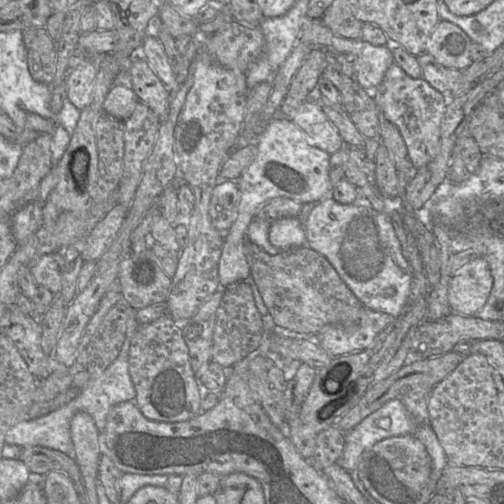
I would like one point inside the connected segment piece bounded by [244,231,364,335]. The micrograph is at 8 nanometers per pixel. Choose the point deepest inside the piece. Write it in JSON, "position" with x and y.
{"position":[303,292]}

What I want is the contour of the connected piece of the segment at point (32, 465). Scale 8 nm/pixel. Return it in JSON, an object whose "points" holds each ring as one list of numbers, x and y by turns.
{"points":[[42,446,22,447,19,459,29,468,33,476,45,476,52,471,64,473,74,484,78,495,85,488,77,462,68,455]]}

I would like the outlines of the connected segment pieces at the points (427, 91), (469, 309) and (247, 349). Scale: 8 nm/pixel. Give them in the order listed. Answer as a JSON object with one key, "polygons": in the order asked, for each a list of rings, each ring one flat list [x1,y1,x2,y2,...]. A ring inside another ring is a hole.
{"polygons":[[[392,63,387,69,383,80,372,91,372,96,387,120,399,129,407,146,408,158,418,170,427,165,438,154,441,139,441,124,446,110,449,97,433,88,423,78,410,77,399,65]],[[483,257,475,258,450,277,448,301,453,313,475,316,491,292,493,278,487,261]],[[245,281,225,289,213,334,212,360,224,369,232,367,240,360,257,351,262,341,264,324,259,313,252,287]]]}

